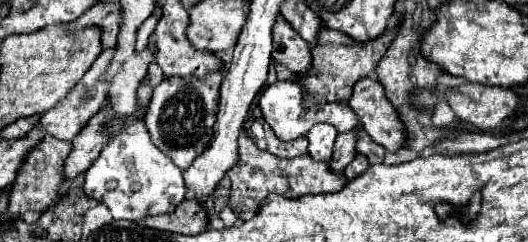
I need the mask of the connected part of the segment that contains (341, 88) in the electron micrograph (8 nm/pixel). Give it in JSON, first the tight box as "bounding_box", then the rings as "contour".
{"bounding_box":[300,24,398,102],"contour":[[[398,24],[390,26],[382,36],[370,40],[370,42],[356,42],[350,36],[346,36],[344,32],[336,32],[330,28],[322,30],[322,36],[318,40],[318,44],[314,46],[312,54],[314,54],[314,68],[310,70],[310,76],[302,76],[300,84],[306,88],[306,92],[310,92],[310,100],[342,100],[348,102],[354,90],[354,84],[366,76],[370,76],[378,62],[382,60],[382,56],[386,54],[386,50],[390,48],[394,36],[398,34]]]}

